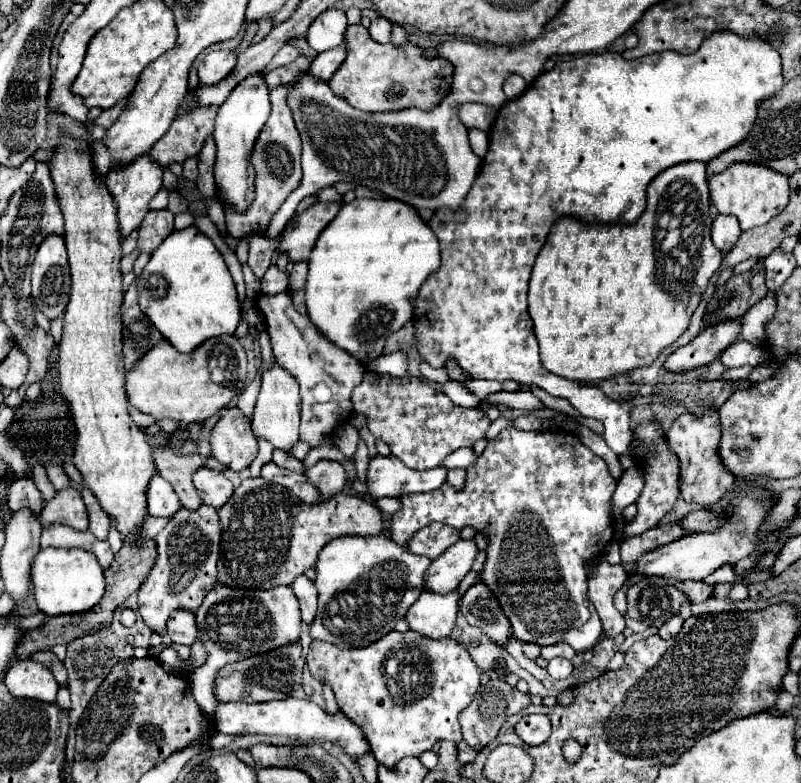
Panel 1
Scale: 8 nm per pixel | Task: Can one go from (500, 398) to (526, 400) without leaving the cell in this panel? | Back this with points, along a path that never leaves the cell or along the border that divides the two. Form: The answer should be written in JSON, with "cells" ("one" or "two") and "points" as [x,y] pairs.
{"cells":"one","points":[[513,400]]}

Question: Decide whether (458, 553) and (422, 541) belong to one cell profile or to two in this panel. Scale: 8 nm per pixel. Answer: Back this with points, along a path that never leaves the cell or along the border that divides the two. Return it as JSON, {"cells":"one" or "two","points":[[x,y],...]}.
{"cells":"two","points":[[432,561],[436,560],[437,556],[440,556],[455,542],[458,542],[460,537]]}

